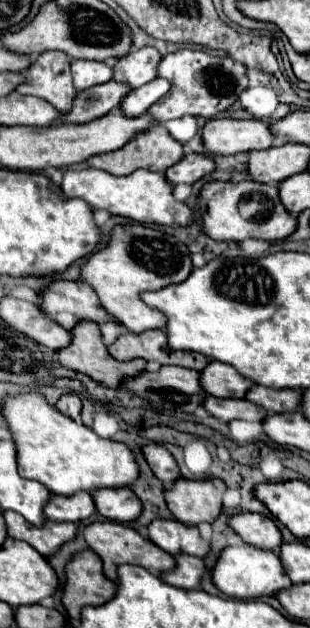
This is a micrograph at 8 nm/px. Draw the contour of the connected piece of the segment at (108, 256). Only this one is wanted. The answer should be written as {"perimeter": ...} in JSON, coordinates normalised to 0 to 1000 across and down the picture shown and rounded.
{"perimeter":[[[403,355],[371,358],[352,374],[352,387],[294,403],[274,422],[261,422],[261,447],[274,447],[313,467],[332,492],[345,492],[352,502],[410,521],[410,527],[461,530],[474,524],[526,524],[532,505],[474,489],[448,476],[448,467],[597,447],[616,428],[623,422],[610,412],[610,396],[571,377],[448,355]]]}

